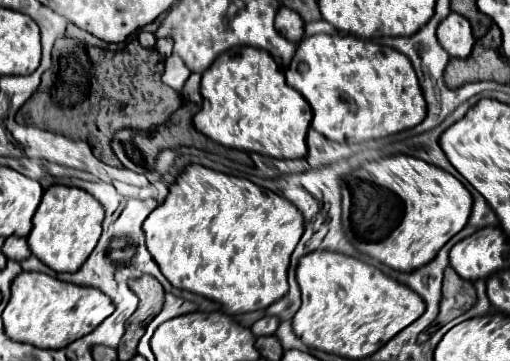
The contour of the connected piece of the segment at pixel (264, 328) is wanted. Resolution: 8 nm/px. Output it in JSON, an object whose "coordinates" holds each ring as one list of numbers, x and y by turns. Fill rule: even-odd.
{"coordinates":[[263,317,263,319,259,319,257,323,251,325,251,331,253,331,253,335,257,335,257,337,273,335,273,333,277,331,279,323,281,323,279,317]]}

